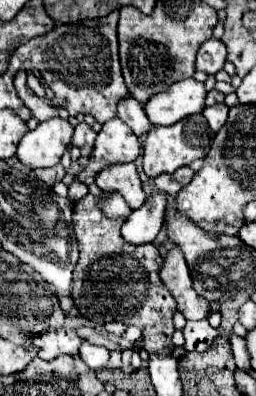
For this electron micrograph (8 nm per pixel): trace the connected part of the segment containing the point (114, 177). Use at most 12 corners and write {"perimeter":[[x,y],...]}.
{"perimeter":[[133,163],[107,165],[97,173],[101,189],[119,191],[139,209],[145,191]]}

